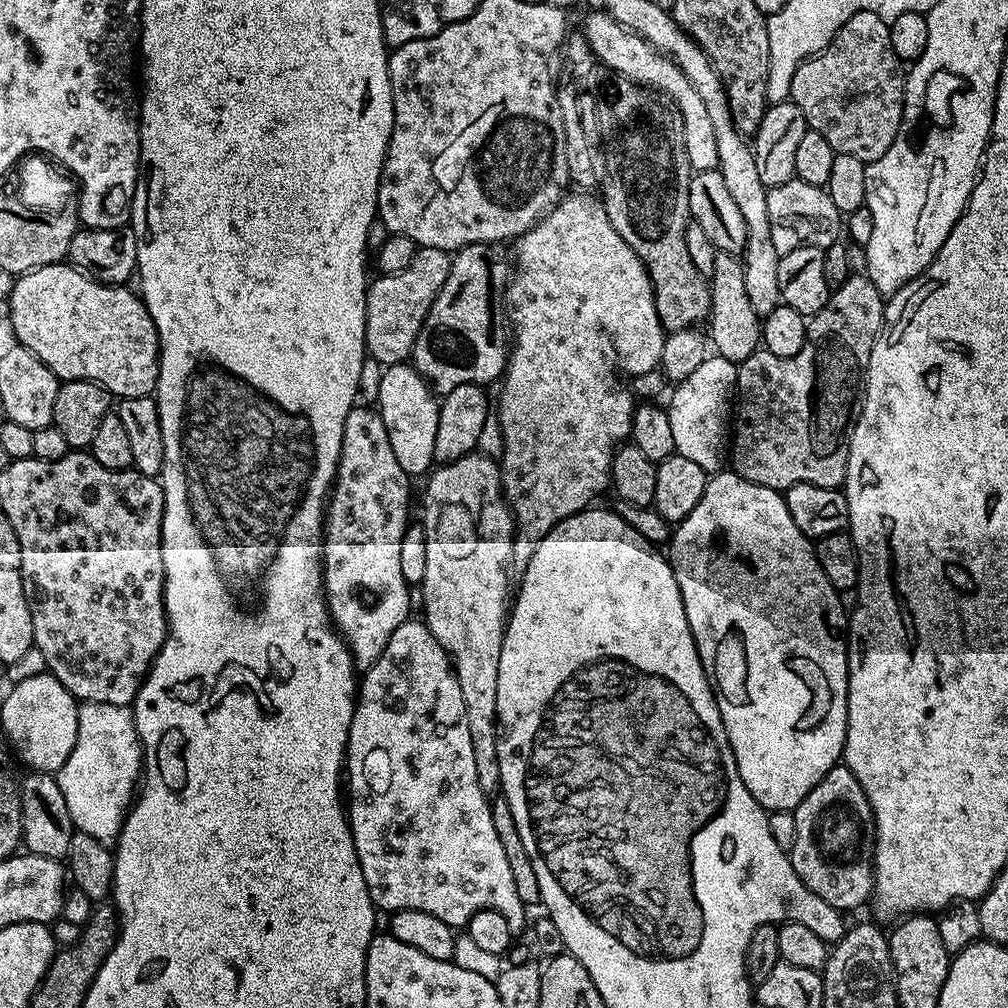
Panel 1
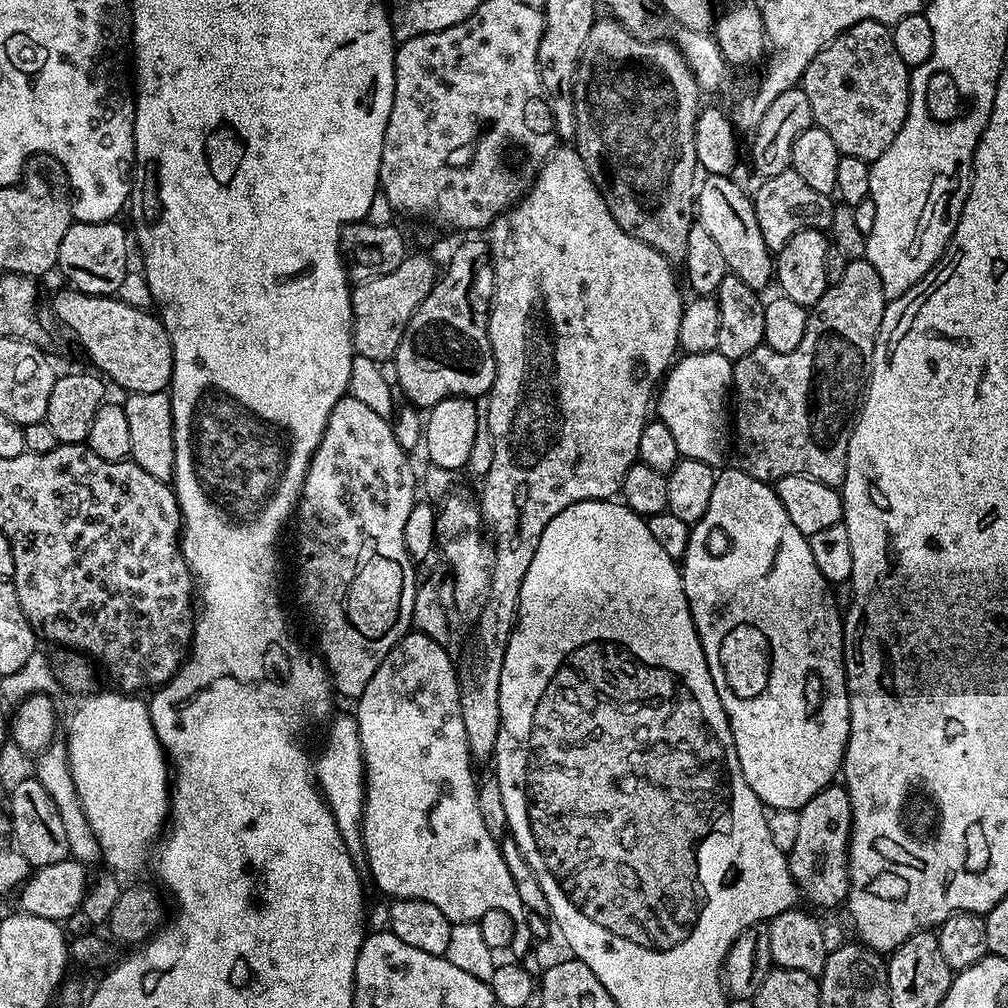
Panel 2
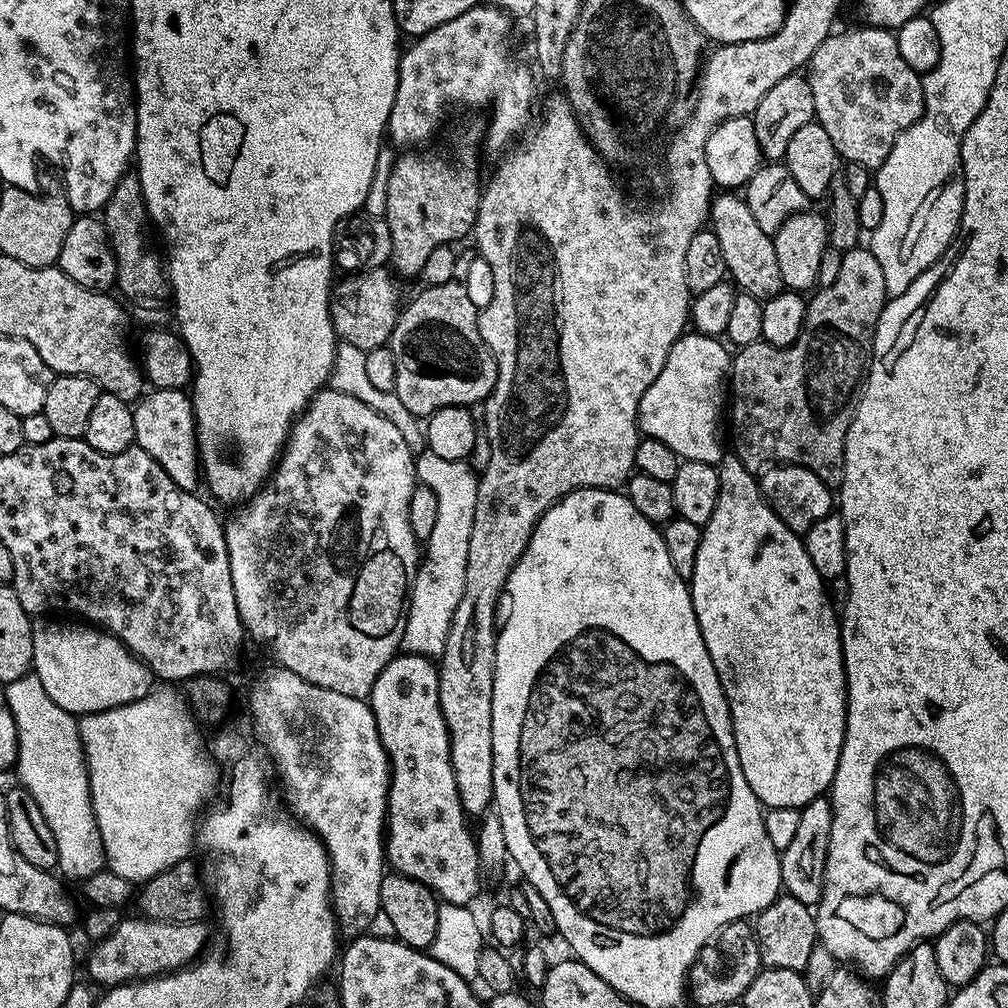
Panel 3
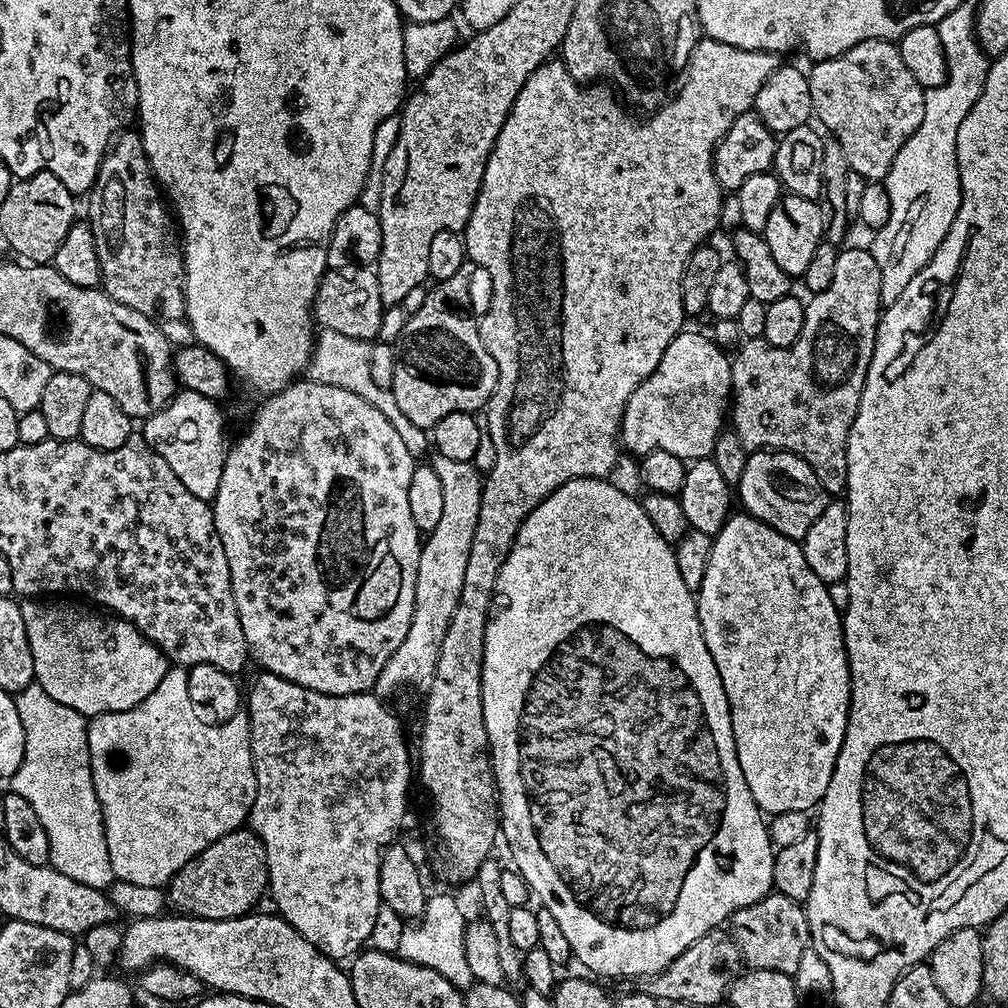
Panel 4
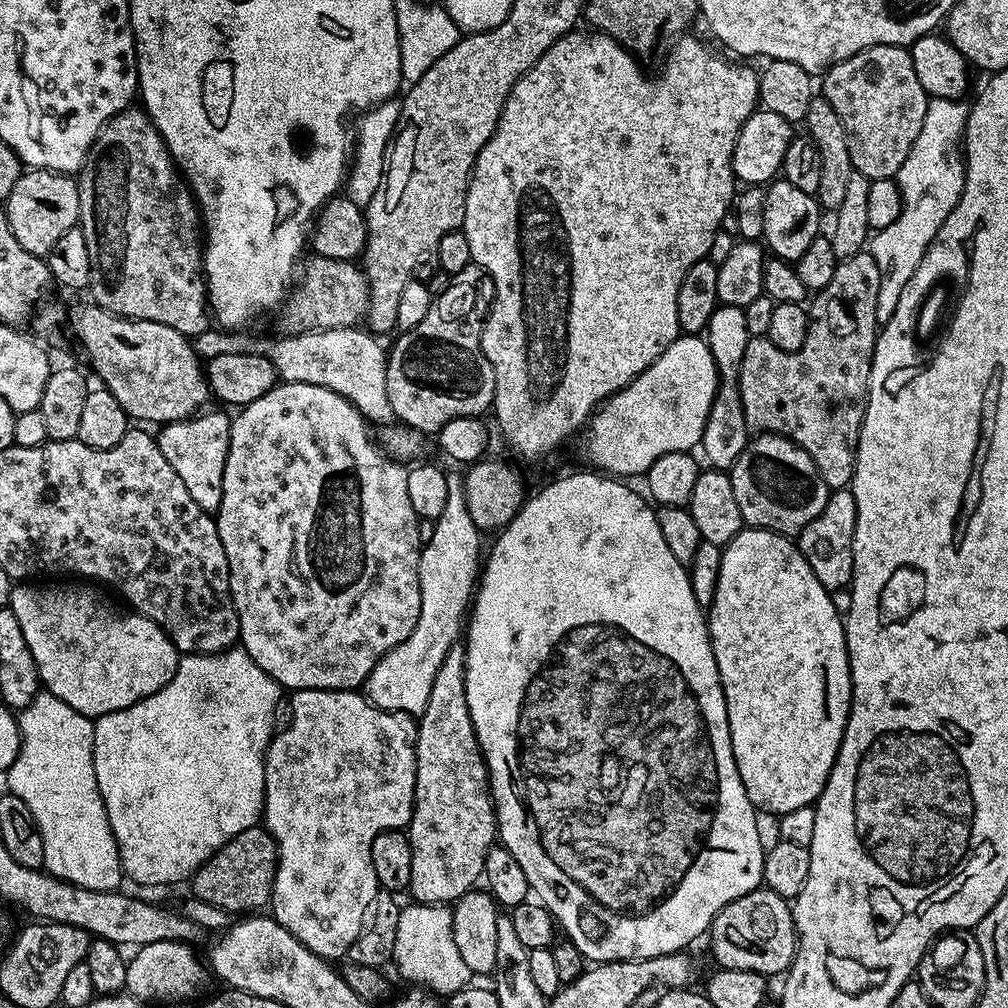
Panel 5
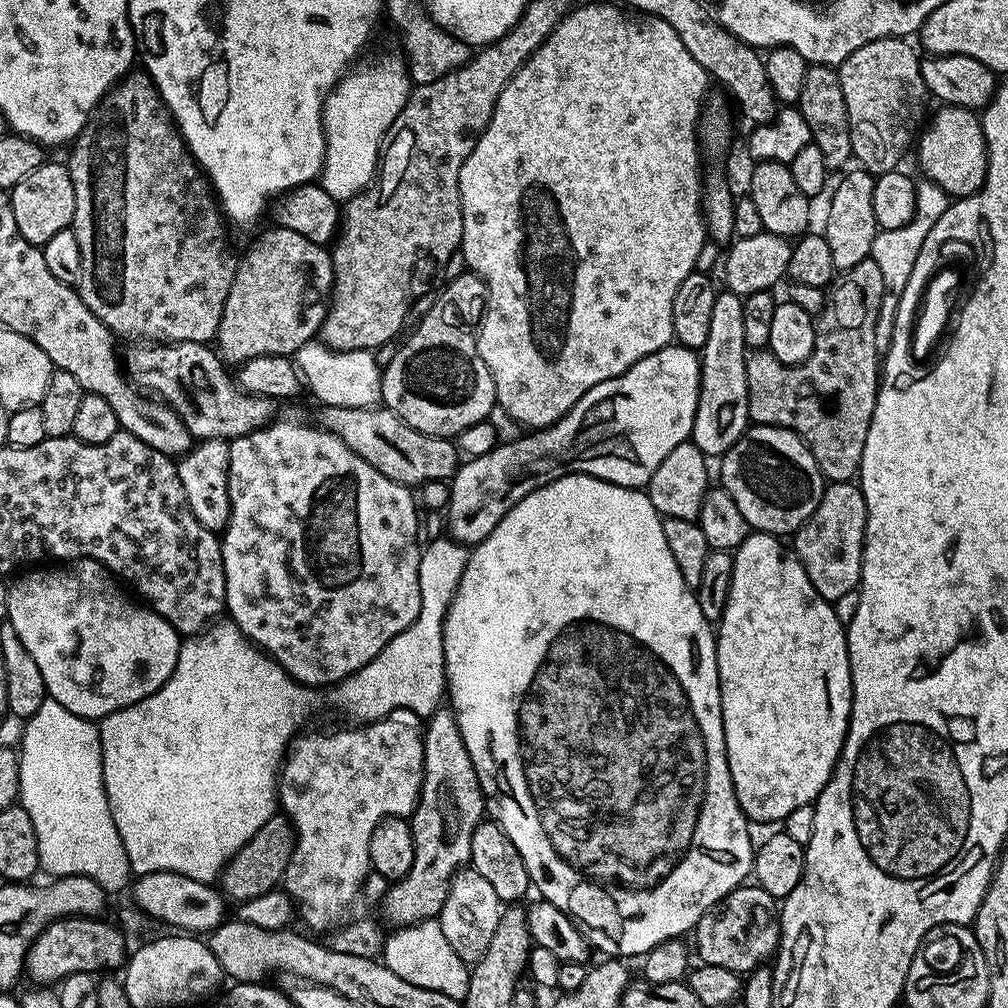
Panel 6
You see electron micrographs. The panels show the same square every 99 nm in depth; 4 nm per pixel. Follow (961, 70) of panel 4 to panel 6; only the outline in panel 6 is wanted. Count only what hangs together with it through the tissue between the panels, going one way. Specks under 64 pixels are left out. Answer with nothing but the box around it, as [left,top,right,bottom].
[871,178,950,354]

